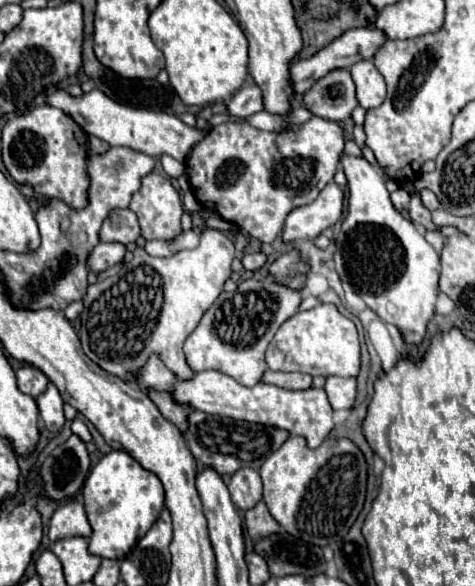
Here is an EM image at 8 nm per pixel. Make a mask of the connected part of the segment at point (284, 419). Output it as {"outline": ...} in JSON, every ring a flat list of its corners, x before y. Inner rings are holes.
{"outline":[[151,356,147,360,147,364,141,368,137,386,141,390,147,390,147,388,167,390,167,392,171,392,171,396,177,402,189,402,199,412,287,430,291,436,303,436,307,440,309,448,317,448,333,430,333,420,331,420,333,408,327,400,325,390,317,390,317,388,283,390,283,388,263,384,263,382,257,382,253,388,247,388,247,386,241,386,239,382,235,382,231,376,221,374,217,370,203,370,203,372,195,374,191,380,179,382,173,376,173,372,169,372,157,356]]}

